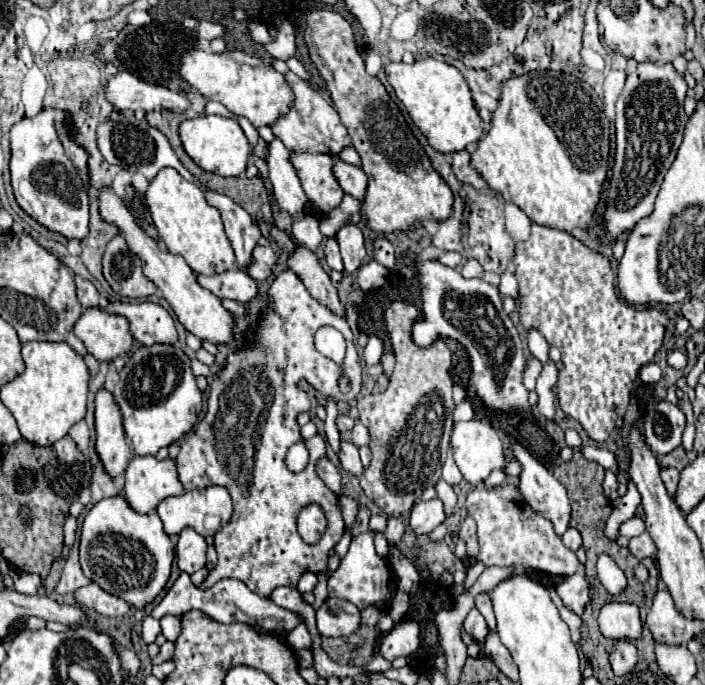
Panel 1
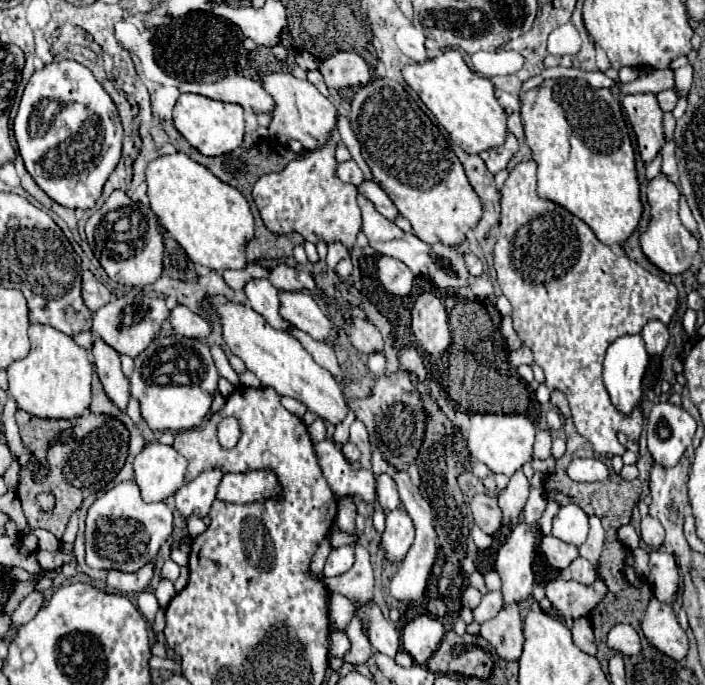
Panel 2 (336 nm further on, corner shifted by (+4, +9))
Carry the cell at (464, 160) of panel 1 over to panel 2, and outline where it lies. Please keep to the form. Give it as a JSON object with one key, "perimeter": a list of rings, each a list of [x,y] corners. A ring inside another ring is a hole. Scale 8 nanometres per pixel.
{"perimeter":[[[512,134],[506,136],[506,142],[502,146],[496,146],[496,148],[490,148],[486,150],[484,154],[484,162],[486,162],[486,168],[492,172],[492,174],[498,174],[500,170],[506,168],[508,160],[512,158],[512,154],[518,150],[518,142]]]}

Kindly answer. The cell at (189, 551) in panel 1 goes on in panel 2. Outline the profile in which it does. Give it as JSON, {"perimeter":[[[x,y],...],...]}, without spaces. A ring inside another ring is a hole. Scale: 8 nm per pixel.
{"perimeter":[[[206,470],[174,494],[176,510],[180,512],[184,522],[188,522],[190,516],[204,518],[210,512],[210,506],[216,500],[216,486],[222,476],[224,472],[220,470]]]}

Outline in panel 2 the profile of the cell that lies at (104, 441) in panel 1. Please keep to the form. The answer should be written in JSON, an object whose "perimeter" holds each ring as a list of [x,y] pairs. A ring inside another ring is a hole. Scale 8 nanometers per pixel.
{"perimeter":[[[98,338],[92,346],[92,356],[94,356],[96,374],[104,386],[106,396],[120,410],[126,410],[130,400],[130,386],[128,386],[128,378],[120,370],[120,354]]]}

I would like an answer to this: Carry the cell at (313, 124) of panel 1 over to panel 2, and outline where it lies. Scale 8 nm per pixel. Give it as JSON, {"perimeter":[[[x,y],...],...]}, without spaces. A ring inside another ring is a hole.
{"perimeter":[[[330,138],[322,148],[304,150],[302,158],[290,162],[282,172],[262,176],[252,190],[254,204],[274,234],[298,232],[310,242],[342,242],[352,248],[358,232],[362,230],[362,216],[358,206],[356,186],[344,184],[336,176],[336,152],[338,142]]]}

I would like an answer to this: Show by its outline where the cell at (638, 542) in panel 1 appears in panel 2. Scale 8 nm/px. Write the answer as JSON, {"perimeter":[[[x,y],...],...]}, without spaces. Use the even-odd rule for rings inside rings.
{"perimeter":[[[644,516],[640,522],[640,536],[650,548],[658,550],[664,540],[664,528],[662,528],[660,520],[656,520],[652,516]]]}

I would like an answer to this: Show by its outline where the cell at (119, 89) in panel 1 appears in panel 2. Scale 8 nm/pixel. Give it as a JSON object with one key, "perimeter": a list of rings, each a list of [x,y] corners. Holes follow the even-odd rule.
{"perimeter":[[[226,76],[214,84],[180,84],[180,92],[194,92],[200,96],[208,96],[212,100],[240,104],[246,114],[272,112],[274,100],[264,88],[246,76]]]}

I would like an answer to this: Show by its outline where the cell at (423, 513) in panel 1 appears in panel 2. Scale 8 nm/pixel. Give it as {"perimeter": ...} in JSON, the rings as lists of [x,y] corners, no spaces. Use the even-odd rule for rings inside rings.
{"perimeter":[[[404,506],[392,510],[386,514],[386,530],[382,534],[382,548],[386,552],[386,558],[392,562],[400,562],[406,552],[410,550],[414,540],[414,528],[412,518],[408,512],[404,512]]]}

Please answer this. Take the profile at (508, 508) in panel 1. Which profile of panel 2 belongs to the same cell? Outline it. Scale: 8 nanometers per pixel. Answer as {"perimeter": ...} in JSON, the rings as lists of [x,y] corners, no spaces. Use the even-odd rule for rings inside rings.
{"perimeter":[[[578,556],[576,560],[572,560],[572,564],[568,568],[561,570],[560,578],[563,580],[576,580],[576,582],[582,582],[582,584],[592,584],[596,580],[596,574],[594,574],[594,566]]]}

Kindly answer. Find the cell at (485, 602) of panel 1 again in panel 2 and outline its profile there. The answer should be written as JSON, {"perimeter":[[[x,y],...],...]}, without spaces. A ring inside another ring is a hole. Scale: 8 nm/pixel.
{"perimeter":[[[468,586],[462,594],[462,604],[468,608],[476,608],[480,604],[480,600],[482,600],[482,594],[474,586]]]}

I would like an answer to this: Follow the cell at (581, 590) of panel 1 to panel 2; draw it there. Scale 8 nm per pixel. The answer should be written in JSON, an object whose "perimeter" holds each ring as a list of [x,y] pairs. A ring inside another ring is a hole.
{"perimeter":[[[552,580],[546,584],[546,598],[552,606],[570,620],[586,616],[606,594],[606,586],[596,580],[594,584],[586,586],[576,580]]]}

